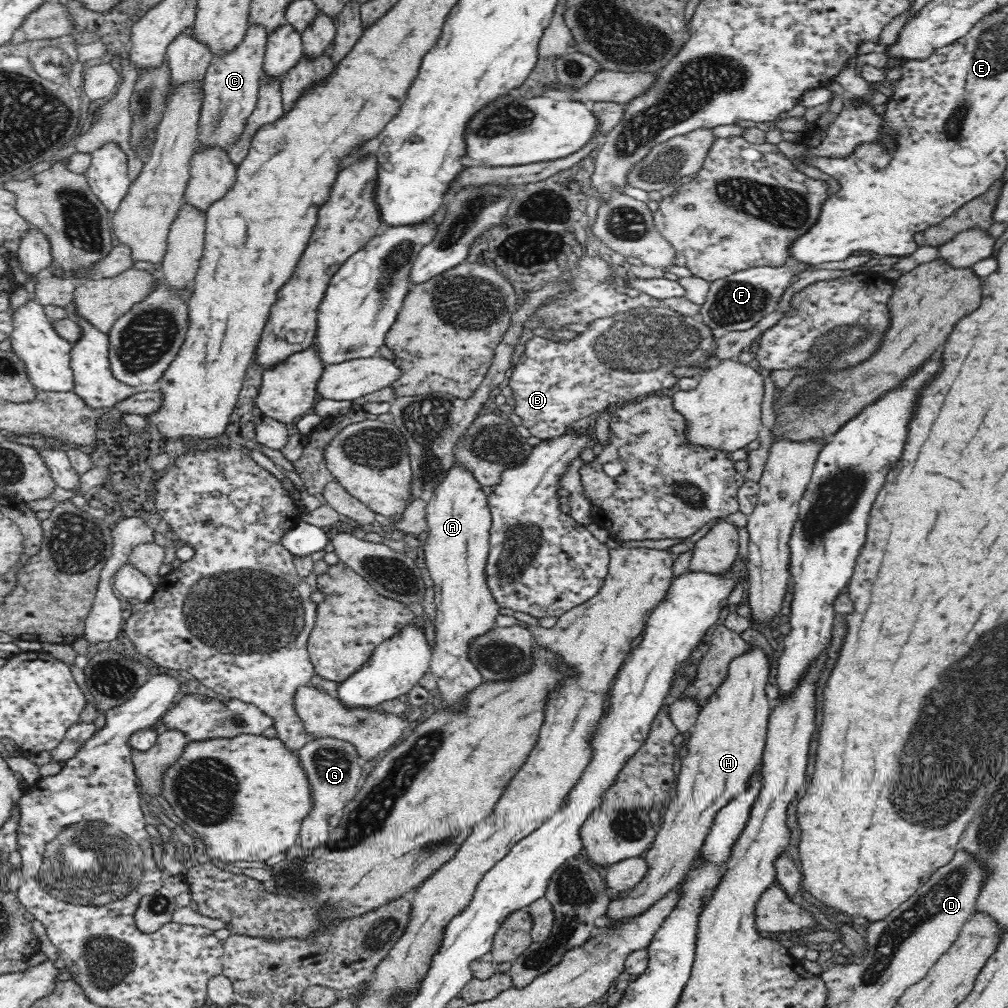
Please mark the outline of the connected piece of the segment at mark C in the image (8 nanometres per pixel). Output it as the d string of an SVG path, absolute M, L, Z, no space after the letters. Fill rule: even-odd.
M250 25L244 38L231 52L214 55L203 78L203 103L200 116L199 146L217 144L227 150L243 132L249 114L258 100L260 78L267 48L266 27Z

